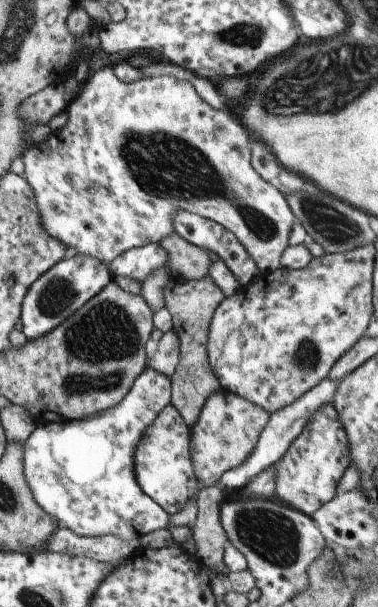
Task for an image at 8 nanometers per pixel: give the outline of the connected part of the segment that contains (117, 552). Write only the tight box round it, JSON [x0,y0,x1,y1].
[44,527,141,563]

